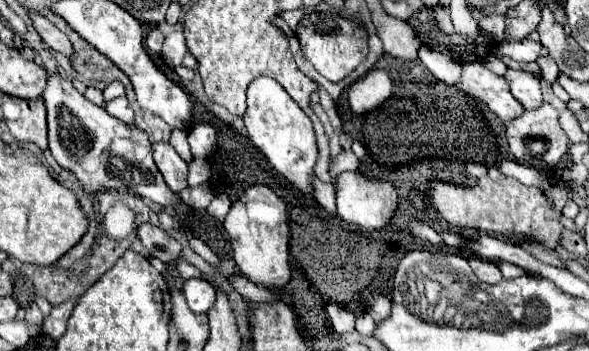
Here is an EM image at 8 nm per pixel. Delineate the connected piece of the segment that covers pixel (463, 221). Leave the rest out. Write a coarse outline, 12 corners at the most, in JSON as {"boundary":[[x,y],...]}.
{"boundary":[[513,177],[475,187],[435,179],[433,209],[455,227],[561,245],[561,211]]}

